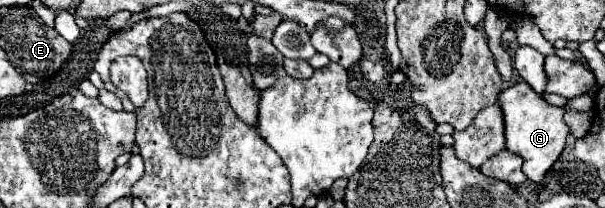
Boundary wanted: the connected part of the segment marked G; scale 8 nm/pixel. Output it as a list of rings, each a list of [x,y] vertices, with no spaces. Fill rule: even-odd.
[[[524,82],[502,90],[498,102],[502,106],[502,114],[506,122],[506,148],[510,152],[520,154],[524,158],[524,166],[522,166],[524,174],[532,182],[540,182],[544,174],[550,170],[550,166],[558,160],[566,144],[568,130],[562,118],[564,116],[562,110],[544,102],[544,98],[538,92],[530,90],[530,86],[526,86]]]

